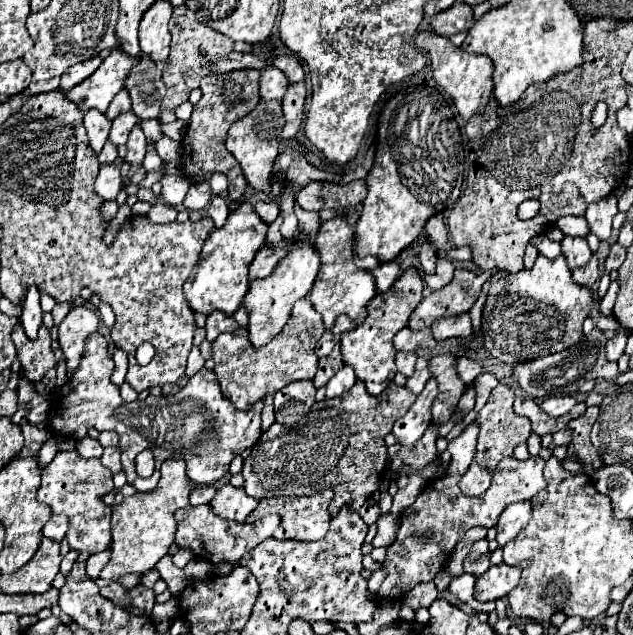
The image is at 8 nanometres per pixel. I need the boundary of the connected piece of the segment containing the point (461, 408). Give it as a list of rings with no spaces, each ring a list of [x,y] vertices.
[[[474,381],[468,384],[468,390],[461,396],[458,402],[456,413],[467,414],[475,405],[476,391],[474,389]]]

